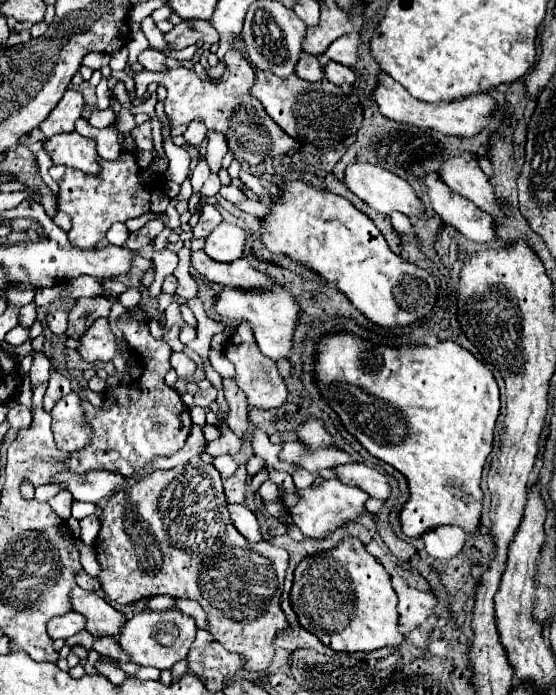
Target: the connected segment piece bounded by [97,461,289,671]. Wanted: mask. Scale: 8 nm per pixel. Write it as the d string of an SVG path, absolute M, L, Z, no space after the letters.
M191 461L187 465L181 465L181 467L175 467L175 469L169 469L169 471L155 471L151 475L145 475L143 479L133 483L129 489L121 489L119 493L115 493L109 499L105 511L99 515L99 519L101 519L101 531L99 531L99 537L97 537L97 547L101 547L101 551L97 551L97 559L101 563L99 581L103 583L103 591L107 593L107 597L117 601L117 603L135 603L139 599L155 597L159 593L169 595L169 597L177 597L177 599L199 601L201 607L207 613L207 619L209 619L209 633L227 651L245 655L245 659L247 659L245 669L247 671L265 671L271 665L273 655L275 655L273 639L275 639L277 629L289 627L289 621L287 621L287 617L285 617L285 613L281 611L281 605L279 605L279 599L281 599L281 593L283 593L283 577L285 577L285 571L287 571L287 565L289 565L289 557L287 557L285 549L279 549L271 543L249 543L231 523L231 515L229 515L227 507L229 507L229 503L227 503L227 497L225 497L225 491L223 491L223 479L221 479L221 473L213 465L207 465L207 463L201 463L201 461L199 463Z

